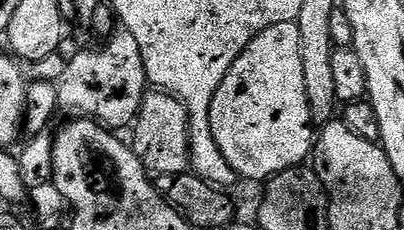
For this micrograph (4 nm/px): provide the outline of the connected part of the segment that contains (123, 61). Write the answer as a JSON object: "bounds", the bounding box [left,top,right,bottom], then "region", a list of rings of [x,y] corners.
{"bounds":[56,24,148,130],"region":[[[119,24],[107,40],[106,49],[81,49],[75,59],[68,62],[56,86],[57,108],[74,119],[95,119],[109,130],[131,128],[140,114],[144,96],[148,92],[148,76],[142,60],[142,51],[134,35]]]}

